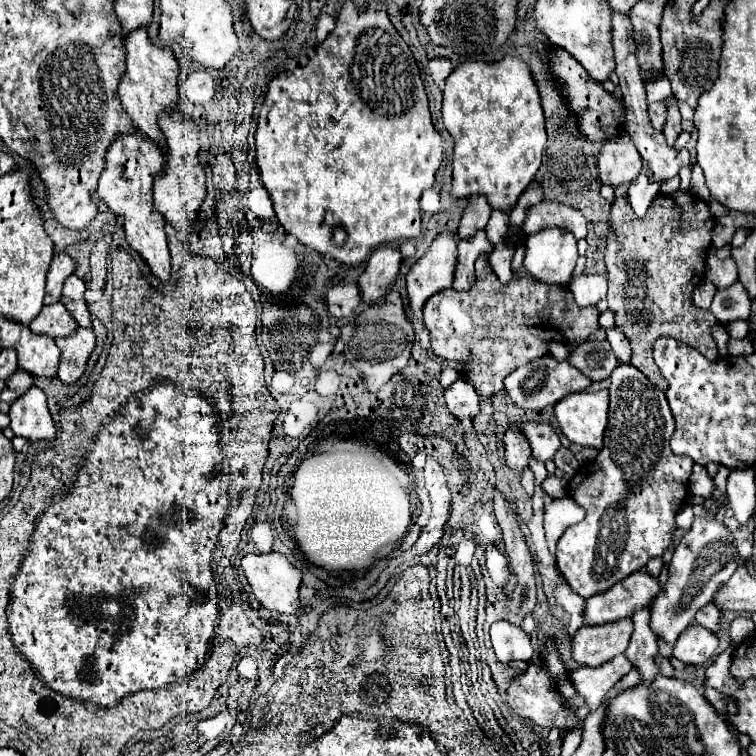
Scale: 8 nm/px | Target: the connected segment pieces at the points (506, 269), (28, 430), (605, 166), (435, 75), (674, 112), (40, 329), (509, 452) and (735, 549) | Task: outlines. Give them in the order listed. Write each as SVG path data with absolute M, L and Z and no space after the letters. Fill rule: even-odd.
M498 243L496 247L494 247L494 251L492 251L492 255L490 255L490 265L492 265L492 269L494 269L494 273L498 275L498 279L504 283L504 285L508 285L510 281L512 281L512 277L514 277L514 273L512 273L512 269L510 269L510 261L512 261L512 251L508 251L506 249L508 245L506 243Z
M32 385L16 403L10 405L10 429L14 435L26 437L30 441L54 439L56 425L46 407L46 395L42 389Z
M624 131L608 139L598 155L600 179L604 185L622 187L628 185L642 171L642 159L634 143Z
M438 57L438 59L432 59L430 63L428 63L428 69L430 69L430 75L432 75L432 79L436 81L436 85L444 85L444 81L446 81L446 77L452 73L452 69L454 69L454 65L450 63L450 59L446 59L446 57Z
M668 97L668 99L664 99L664 103L666 103L666 107L668 107L668 117L666 117L666 125L664 125L664 137L666 137L666 141L668 141L668 145L672 145L674 143L674 139L680 135L680 131L682 131L682 127L680 127L680 121L682 121L682 117L680 117L680 113L678 113L678 101L674 99L674 97Z
M58 301L52 305L44 305L42 311L36 315L36 319L32 319L28 327L34 333L44 333L50 337L64 337L64 335L72 335L72 331L76 329L76 323L72 319L72 313L66 311L66 307Z
M510 425L502 437L504 441L504 457L506 457L506 465L516 473L522 475L528 469L528 459L530 459L530 447L528 447L528 439L524 439L524 435L520 435L520 431L516 431L514 425Z
M702 517L694 519L692 529L680 539L680 545L676 545L674 557L670 561L666 587L650 609L652 611L650 625L660 639L674 645L678 635L694 623L694 615L698 613L698 609L712 601L712 597L724 585L724 581L732 577L734 569L730 567L730 561L746 561L746 557L752 555L752 531L754 521L748 521L746 525L740 525L738 531L730 533L716 519L712 521L704 521Z

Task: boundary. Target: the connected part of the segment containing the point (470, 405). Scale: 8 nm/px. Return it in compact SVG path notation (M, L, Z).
M460 375L446 391L444 391L444 399L448 409L452 411L452 415L460 421L472 419L478 411L480 411L480 401L476 391L472 389L472 385L468 383L468 379L464 375Z

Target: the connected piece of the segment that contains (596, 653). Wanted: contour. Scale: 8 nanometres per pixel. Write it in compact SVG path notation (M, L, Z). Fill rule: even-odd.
M624 617L620 621L604 625L584 625L574 635L574 659L588 667L598 667L604 661L626 651L632 635L632 619Z

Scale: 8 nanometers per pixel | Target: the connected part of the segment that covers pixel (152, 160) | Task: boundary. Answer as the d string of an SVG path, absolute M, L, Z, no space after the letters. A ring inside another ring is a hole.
M134 131L118 135L108 147L104 157L104 171L98 181L98 197L116 213L124 217L126 239L132 249L136 249L144 261L150 265L152 273L166 281L170 277L170 253L164 233L164 217L154 211L152 199L152 179L164 169L164 155L156 141L148 139L144 133Z

